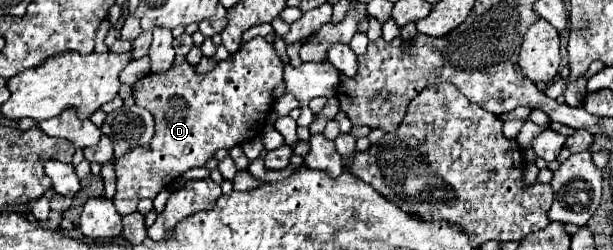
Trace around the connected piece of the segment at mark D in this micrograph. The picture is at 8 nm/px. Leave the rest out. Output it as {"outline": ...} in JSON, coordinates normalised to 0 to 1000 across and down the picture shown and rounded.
{"outline":[[[427,144],[401,168],[375,248],[356,248],[339,296],[323,296],[320,264],[284,256],[268,296],[241,296],[219,336],[219,400],[245,440],[254,528],[245,576],[228,584],[189,640],[189,840],[206,864],[222,848],[228,792],[254,776],[284,728],[297,688],[326,672],[356,592],[382,592],[427,536],[447,416],[447,352],[463,328],[463,256],[444,176]]]}

